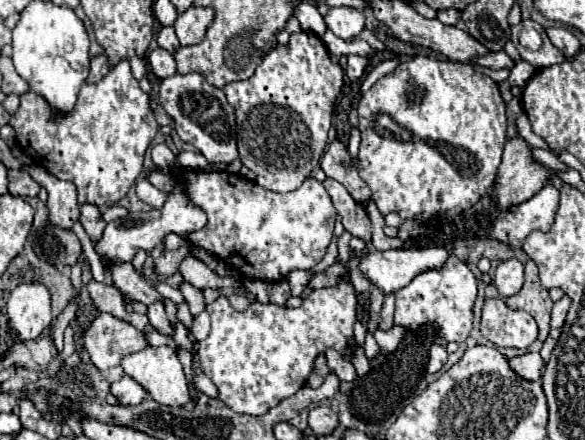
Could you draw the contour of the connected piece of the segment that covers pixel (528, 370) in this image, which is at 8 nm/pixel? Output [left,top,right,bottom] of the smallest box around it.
[510,353,544,381]

